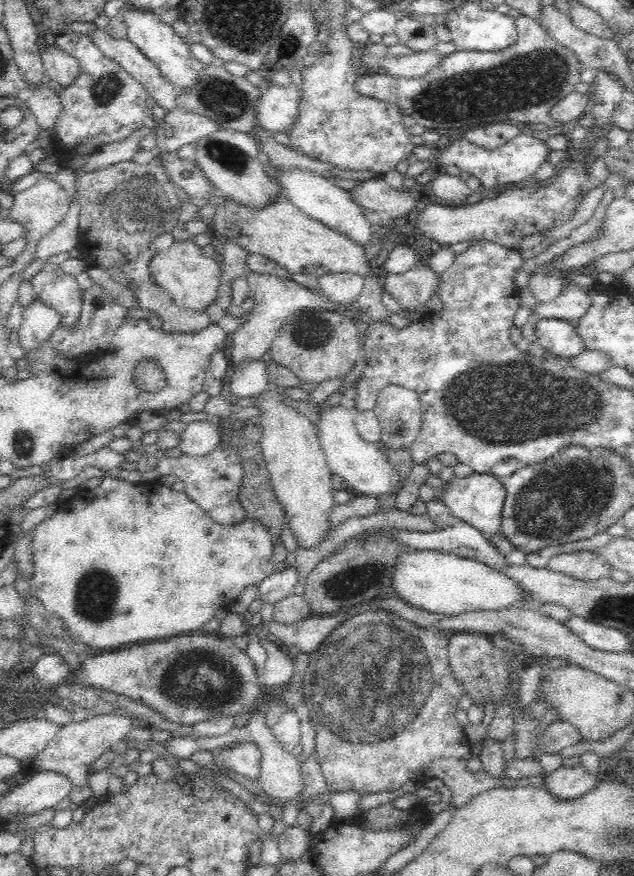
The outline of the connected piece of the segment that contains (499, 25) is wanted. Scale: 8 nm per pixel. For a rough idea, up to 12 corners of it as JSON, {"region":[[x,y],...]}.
{"region":[[466,1],[444,14],[457,50],[511,45],[514,18]]}

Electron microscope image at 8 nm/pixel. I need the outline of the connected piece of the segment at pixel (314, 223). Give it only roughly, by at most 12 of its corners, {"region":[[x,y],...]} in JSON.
{"region":[[285,196],[212,225],[290,274],[374,277],[365,246]]}

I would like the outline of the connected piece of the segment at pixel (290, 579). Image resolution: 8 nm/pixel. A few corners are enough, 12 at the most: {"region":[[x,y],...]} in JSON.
{"region":[[286,566],[257,582],[258,600],[276,604],[294,595],[300,568]]}

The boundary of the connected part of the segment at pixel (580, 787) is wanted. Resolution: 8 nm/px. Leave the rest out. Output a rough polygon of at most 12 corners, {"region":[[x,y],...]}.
{"region":[[582,763],[562,766],[544,780],[558,797],[573,799],[596,786]]}

